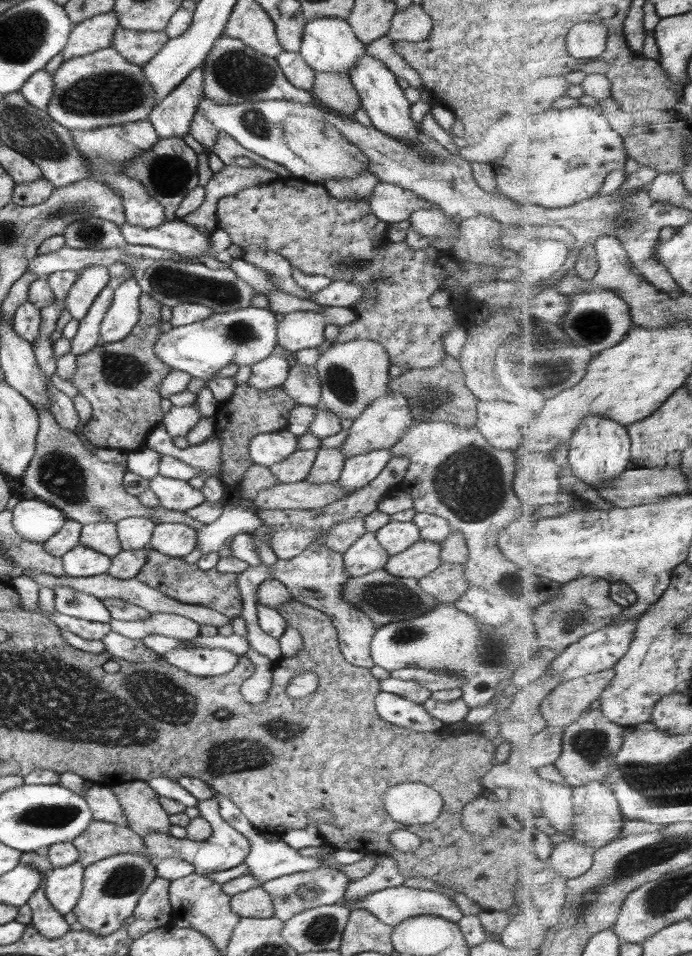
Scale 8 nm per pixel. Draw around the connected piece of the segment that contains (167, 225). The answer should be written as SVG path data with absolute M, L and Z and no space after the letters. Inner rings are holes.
M165 220L156 228L142 228L126 222L119 227L128 244L173 250L187 258L207 254L210 250L209 240L197 228L182 220Z

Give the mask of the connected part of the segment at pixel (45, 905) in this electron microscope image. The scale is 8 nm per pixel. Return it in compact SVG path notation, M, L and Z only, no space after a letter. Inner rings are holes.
M42 883L34 894L28 899L27 905L31 908L31 922L36 932L48 940L62 938L70 925L47 899L45 895L45 883Z

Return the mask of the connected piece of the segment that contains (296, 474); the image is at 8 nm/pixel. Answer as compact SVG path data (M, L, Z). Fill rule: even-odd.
M296 449L294 453L288 456L288 459L268 467L268 470L277 476L280 483L300 482L307 478L316 456L317 449Z

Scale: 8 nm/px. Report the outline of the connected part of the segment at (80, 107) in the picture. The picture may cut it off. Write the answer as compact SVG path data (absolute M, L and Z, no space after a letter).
M114 47L65 60L53 74L54 92L47 114L69 129L94 130L128 122L148 121L157 105L155 90L140 65L129 63Z

